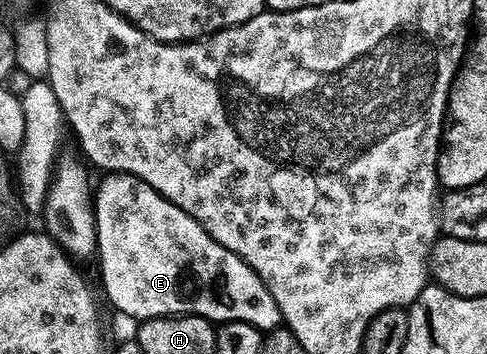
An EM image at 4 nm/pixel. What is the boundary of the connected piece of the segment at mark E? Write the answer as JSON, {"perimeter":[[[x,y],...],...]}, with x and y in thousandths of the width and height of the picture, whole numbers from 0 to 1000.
{"perimeter":[[[224,489],[214,503],[216,508],[201,528],[197,520],[195,528],[199,636],[195,720],[199,732],[207,729],[207,799],[216,808],[216,828],[236,876],[267,890],[269,898],[281,901],[279,907],[316,901],[337,890],[407,890],[446,918],[472,912],[474,907],[499,907],[507,918],[524,918],[540,941],[571,932],[579,921],[581,904],[573,884],[573,862],[565,862],[565,839],[556,839],[548,805],[540,805],[540,794],[491,723],[474,715],[474,703],[458,703],[458,692],[450,692],[450,681],[441,681],[441,669],[433,669],[433,658],[425,658],[425,647],[417,647],[417,636],[409,624],[400,624],[400,613],[392,613],[382,596],[368,590],[368,579],[343,568],[343,556],[335,556],[318,534],[310,534],[310,523],[302,523],[302,511],[294,511],[285,500],[255,489]]]}

